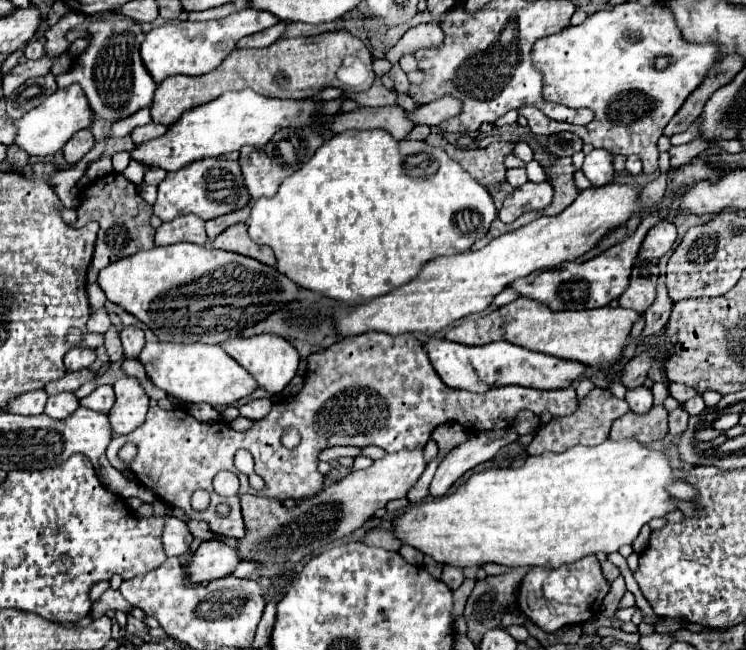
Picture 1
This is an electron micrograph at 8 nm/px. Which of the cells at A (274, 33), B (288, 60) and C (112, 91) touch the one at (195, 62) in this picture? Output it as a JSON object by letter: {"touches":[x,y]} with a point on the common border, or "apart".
{"A":{"touches":[255,32]},"B":{"touches":[200,75]},"C":{"touches":[143,64]}}

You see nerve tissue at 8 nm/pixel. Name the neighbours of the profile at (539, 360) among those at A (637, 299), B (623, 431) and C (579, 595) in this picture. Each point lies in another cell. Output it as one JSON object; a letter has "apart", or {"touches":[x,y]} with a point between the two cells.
{"A":"apart","B":"apart","C":"apart"}

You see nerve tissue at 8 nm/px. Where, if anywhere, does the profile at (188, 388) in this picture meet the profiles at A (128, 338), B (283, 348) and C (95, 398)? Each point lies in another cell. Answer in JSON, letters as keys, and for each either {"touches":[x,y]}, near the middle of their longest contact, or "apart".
{"A":{"touches":[141,350]},"B":{"touches":[239,364]},"C":"apart"}

